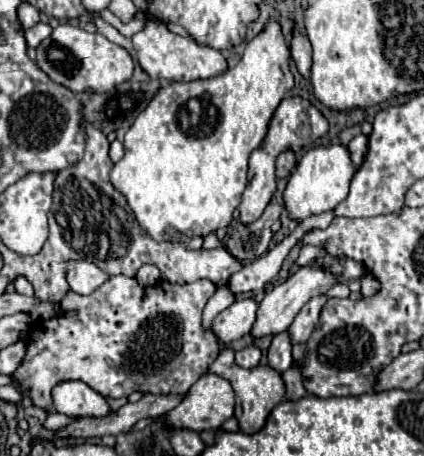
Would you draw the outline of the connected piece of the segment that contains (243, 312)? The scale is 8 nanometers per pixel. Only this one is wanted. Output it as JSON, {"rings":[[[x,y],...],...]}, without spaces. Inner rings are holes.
{"rings":[[[238,299],[214,319],[212,329],[222,343],[230,345],[234,339],[240,339],[242,335],[250,333],[256,319],[256,311],[256,299]]]}

